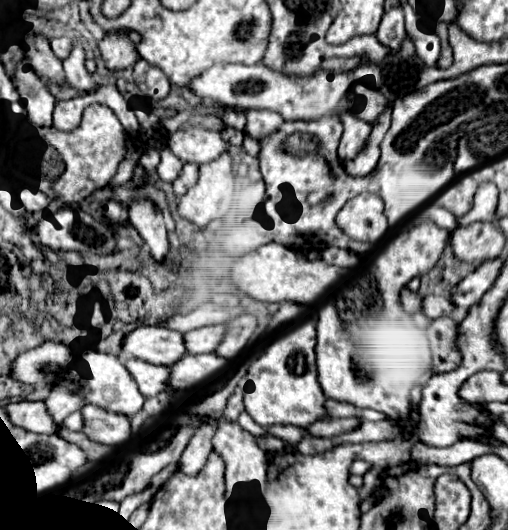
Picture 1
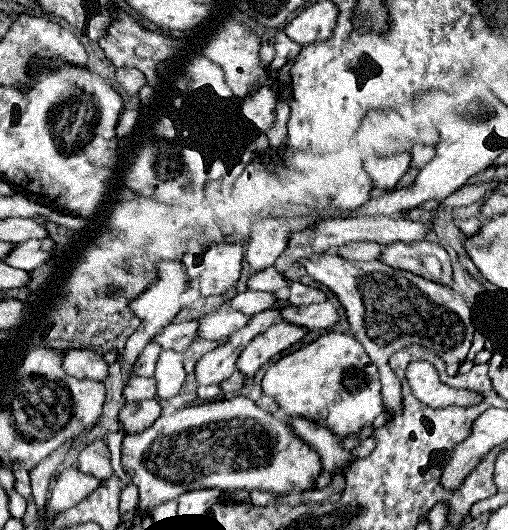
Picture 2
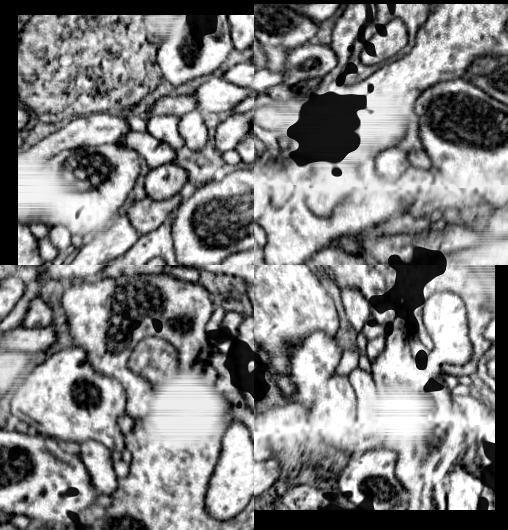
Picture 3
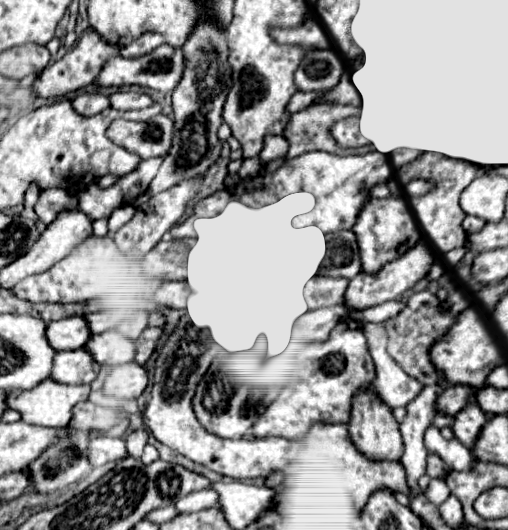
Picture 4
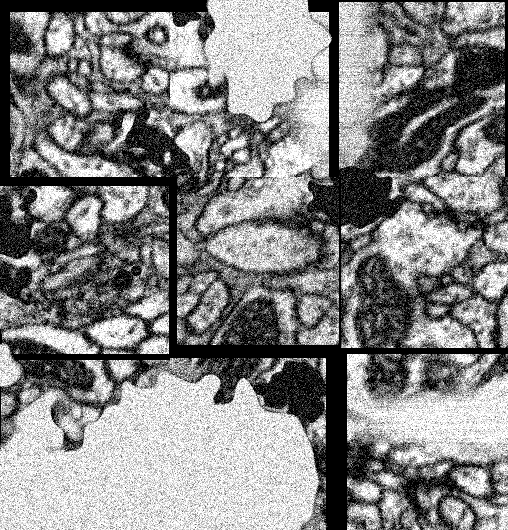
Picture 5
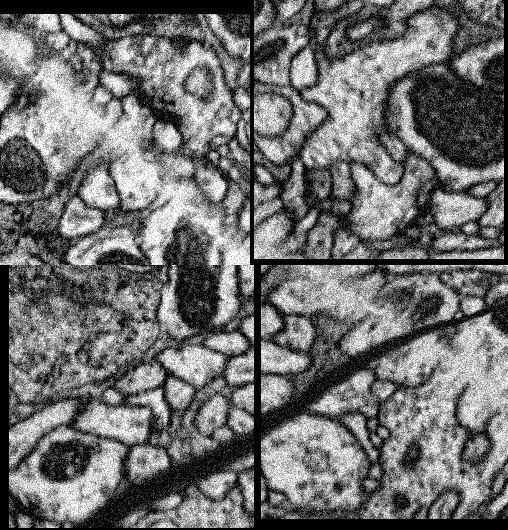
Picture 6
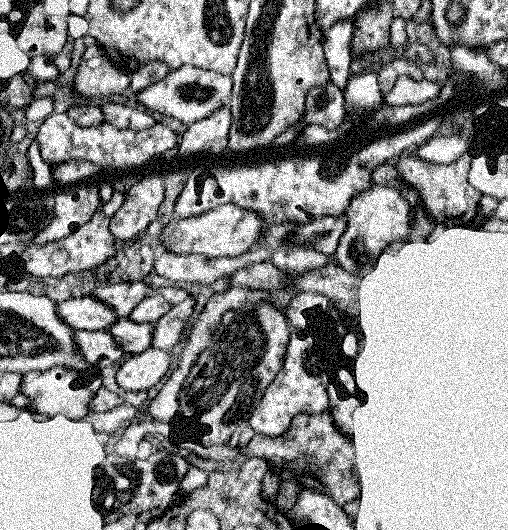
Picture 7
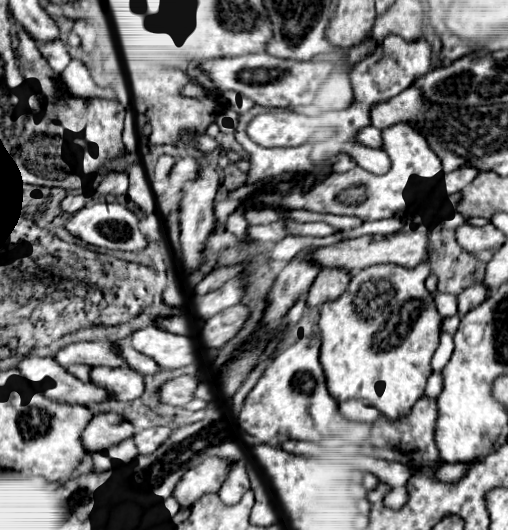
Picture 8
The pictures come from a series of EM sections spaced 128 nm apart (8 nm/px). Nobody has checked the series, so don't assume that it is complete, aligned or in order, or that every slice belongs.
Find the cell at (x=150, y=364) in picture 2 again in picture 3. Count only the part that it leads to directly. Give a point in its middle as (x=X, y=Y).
(x=165, y=128)

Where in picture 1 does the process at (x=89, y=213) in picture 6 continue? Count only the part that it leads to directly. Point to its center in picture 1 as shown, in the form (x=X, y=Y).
(x=34, y=200)

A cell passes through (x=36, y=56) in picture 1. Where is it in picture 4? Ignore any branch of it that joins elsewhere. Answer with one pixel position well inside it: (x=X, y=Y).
(x=88, y=104)

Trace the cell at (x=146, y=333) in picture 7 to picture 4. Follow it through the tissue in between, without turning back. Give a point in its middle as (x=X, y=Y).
(x=110, y=348)

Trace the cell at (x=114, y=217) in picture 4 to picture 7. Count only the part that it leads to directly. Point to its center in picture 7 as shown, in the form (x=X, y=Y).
(x=109, y=209)

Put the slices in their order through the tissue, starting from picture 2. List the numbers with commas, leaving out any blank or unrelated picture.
2, 3, 6, 8, 1, 5, 7, 4

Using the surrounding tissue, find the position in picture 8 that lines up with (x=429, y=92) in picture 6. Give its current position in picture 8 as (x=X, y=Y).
(x=426, y=105)

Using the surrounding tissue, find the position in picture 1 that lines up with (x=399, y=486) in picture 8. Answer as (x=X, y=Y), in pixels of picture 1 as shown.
(x=400, y=466)

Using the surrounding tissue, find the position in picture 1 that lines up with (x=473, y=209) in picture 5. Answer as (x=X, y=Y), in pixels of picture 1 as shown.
(x=456, y=206)

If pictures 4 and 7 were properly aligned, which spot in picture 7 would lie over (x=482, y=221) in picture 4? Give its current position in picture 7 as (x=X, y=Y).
(x=491, y=196)

